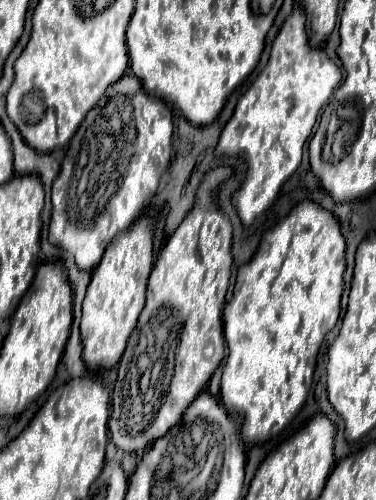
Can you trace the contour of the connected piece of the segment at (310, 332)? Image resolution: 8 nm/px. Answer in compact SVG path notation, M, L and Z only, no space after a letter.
M304 200L298 206L292 208L292 212L288 214L286 220L281 220L272 230L268 230L262 236L262 242L258 246L258 252L254 254L254 258L240 266L238 270L238 278L236 278L236 286L234 286L234 296L232 300L226 304L224 308L224 336L228 342L228 358L226 358L226 368L222 372L222 384L220 384L220 396L222 396L222 404L230 414L236 414L242 418L242 440L246 444L262 444L268 442L270 438L278 436L290 422L292 418L298 414L298 410L304 406L310 384L312 384L312 376L314 376L314 368L316 368L316 358L318 358L318 350L320 344L324 340L324 336L336 326L338 316L340 316L340 298L342 298L342 290L344 290L344 270L346 270L346 260L344 260L344 250L346 250L346 242L340 230L340 222L334 218L334 214L326 208L322 208L320 204L312 202L312 200Z

